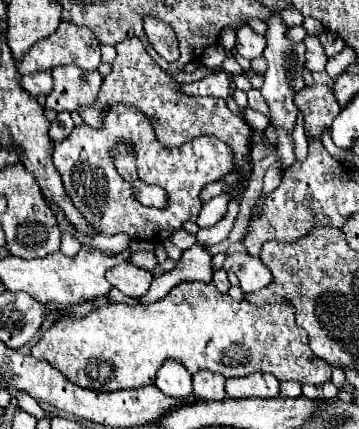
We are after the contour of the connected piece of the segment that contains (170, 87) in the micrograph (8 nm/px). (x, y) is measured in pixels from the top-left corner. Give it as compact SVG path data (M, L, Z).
M136 38L122 40L120 44L116 44L116 50L118 56L112 62L112 72L104 78L100 86L96 104L76 108L84 124L100 128L100 124L104 124L104 116L112 106L128 104L136 106L150 120L156 140L160 140L160 144L164 144L166 148L176 148L178 144L186 144L186 140L194 140L200 136L216 136L232 148L236 170L242 170L242 166L248 164L248 154L252 148L252 128L242 116L232 114L222 98L184 94L180 90L182 84L174 80L168 72L160 70L160 66L150 58L142 42Z

